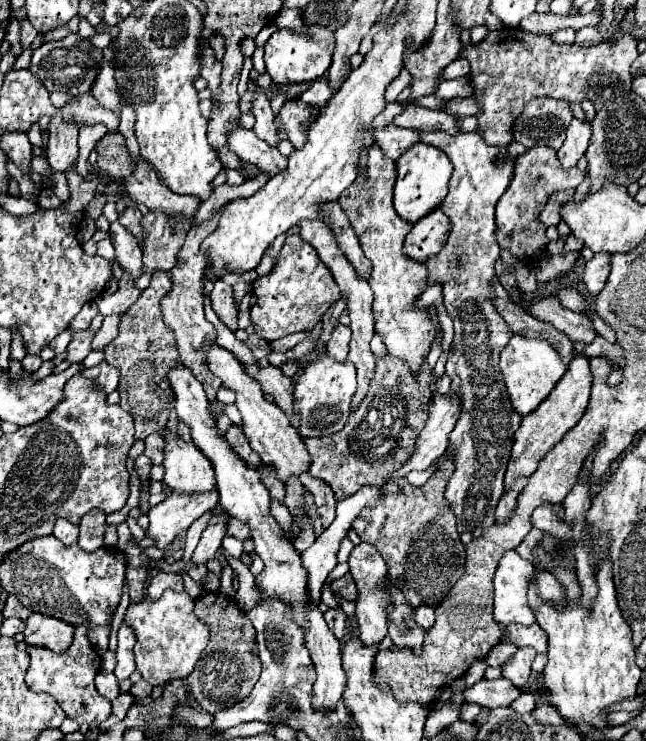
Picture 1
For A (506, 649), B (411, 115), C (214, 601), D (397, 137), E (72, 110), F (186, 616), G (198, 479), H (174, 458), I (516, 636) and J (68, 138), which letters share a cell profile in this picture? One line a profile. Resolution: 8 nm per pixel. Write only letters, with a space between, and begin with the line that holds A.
A
B
C
D
E
F
G H
I
J

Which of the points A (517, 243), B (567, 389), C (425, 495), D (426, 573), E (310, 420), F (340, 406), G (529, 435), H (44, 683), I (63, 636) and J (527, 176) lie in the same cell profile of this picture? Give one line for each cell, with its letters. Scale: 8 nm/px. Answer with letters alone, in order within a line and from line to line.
A J
B G
C D
E F
H
I

